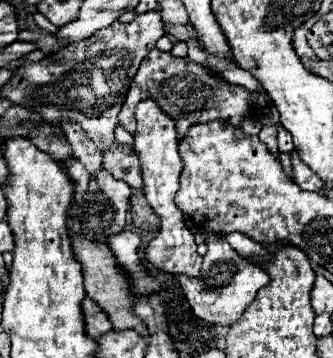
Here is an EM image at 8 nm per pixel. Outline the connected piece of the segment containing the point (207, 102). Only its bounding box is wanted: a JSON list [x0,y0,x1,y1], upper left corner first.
[119,48,257,138]

